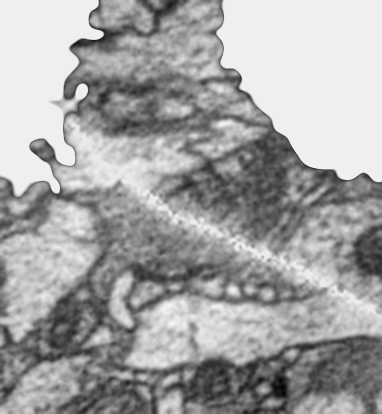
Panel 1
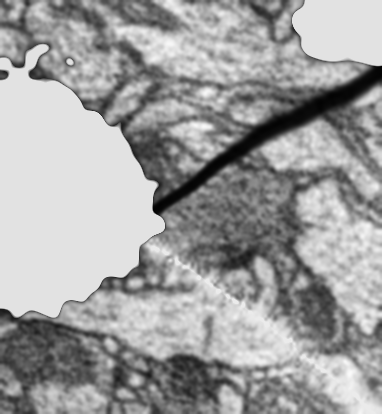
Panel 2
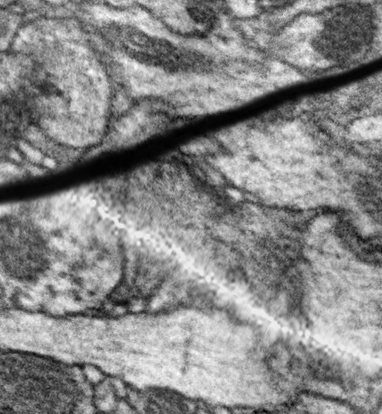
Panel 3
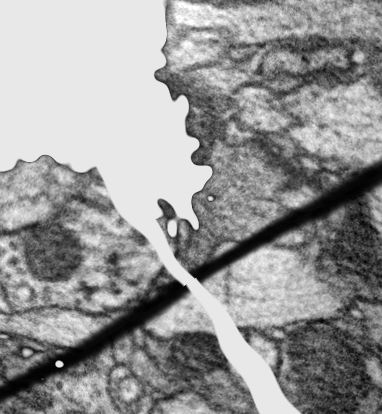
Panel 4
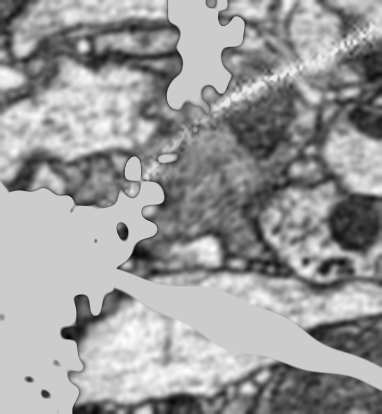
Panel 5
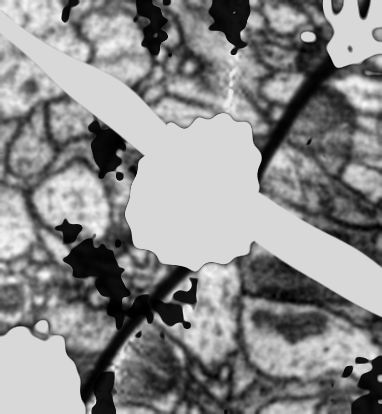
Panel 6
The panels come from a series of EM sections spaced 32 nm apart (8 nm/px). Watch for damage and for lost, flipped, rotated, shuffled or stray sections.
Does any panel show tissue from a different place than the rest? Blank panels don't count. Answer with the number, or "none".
6

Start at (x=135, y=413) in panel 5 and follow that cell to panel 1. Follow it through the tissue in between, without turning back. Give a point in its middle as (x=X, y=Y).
(x=169, y=410)

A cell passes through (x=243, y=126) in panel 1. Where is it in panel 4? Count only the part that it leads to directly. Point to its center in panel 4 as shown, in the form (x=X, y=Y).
(x=255, y=105)

